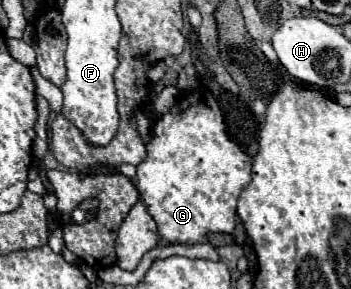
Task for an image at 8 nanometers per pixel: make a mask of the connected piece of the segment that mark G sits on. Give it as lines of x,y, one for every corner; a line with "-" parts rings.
189,92
155,122
155,136
147,144
147,158
137,166
137,188
141,200
157,220
159,238
169,244
207,242
209,232
233,232
235,210
241,188
251,180
251,158
227,136
219,104
209,92

